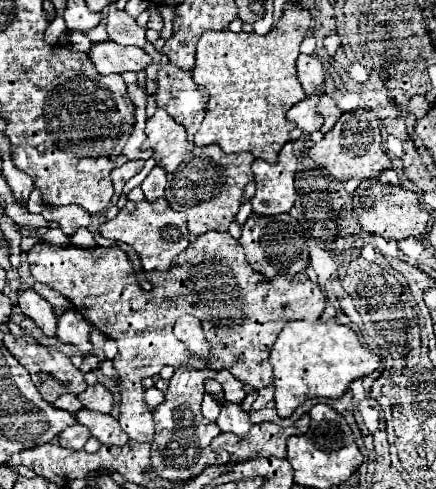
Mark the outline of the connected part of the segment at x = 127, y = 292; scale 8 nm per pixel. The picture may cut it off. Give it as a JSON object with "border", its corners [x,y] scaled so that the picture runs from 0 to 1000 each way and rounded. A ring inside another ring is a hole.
{"border":[[[470,474],[461,479],[438,503],[397,532],[397,544],[383,556],[337,556],[337,573],[351,581],[346,597],[323,593],[323,581],[314,577],[310,548],[287,515],[273,507],[227,507],[236,511],[236,524],[213,524],[204,507],[177,507],[177,503],[117,503],[108,495],[85,495],[62,515],[62,536],[71,564],[85,577],[112,581],[117,589],[195,589],[195,601],[236,601],[236,613],[209,618],[209,663],[227,671],[245,691],[268,699],[268,728],[259,736],[259,748],[278,765],[278,855],[273,867],[291,883],[291,892],[310,904],[346,904],[351,900],[351,851],[337,851],[337,826],[328,814],[328,773],[356,769],[369,761],[374,748],[397,753],[489,753],[498,757],[525,757],[544,777],[571,785],[585,798],[599,798],[626,781],[626,757],[617,744],[617,726],[644,671],[663,654],[732,654],[745,630],[745,605],[727,581],[718,581],[704,560],[686,560],[677,569],[663,564],[635,564],[626,577],[608,577],[599,560],[580,556],[571,536],[562,532],[557,507],[548,491],[530,487],[525,474]],[[516,630],[534,630],[534,646],[516,638]],[[415,642],[443,642],[461,654],[466,679],[475,699],[489,716],[489,736],[456,736],[452,728],[433,724],[420,703],[397,683],[397,663]]]}

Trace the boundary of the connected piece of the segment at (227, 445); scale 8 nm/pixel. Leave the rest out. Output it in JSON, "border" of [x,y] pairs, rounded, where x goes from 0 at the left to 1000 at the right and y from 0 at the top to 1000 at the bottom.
{"border":[[[690,851],[672,871],[663,875],[640,875],[635,867],[603,863],[603,867],[580,867],[571,888],[562,896],[544,896],[539,888],[502,888],[489,904],[484,916],[516,916],[530,928],[530,941],[571,941],[589,933],[608,937],[654,937],[654,900],[672,888],[700,888],[709,879],[709,851]]]}

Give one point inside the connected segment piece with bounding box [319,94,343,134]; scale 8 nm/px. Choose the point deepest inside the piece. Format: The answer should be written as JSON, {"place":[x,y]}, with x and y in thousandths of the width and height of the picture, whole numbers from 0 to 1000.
{"place":[752,221]}

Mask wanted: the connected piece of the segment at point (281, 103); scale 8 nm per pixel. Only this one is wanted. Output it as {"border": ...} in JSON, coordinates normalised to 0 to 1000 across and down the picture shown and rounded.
{"border":[[[658,8],[640,49],[608,74],[530,70],[525,61],[470,65],[452,90],[452,131],[443,164],[479,184],[475,233],[447,274],[447,299],[498,294],[516,315],[576,311],[608,331],[635,331],[663,282],[658,225],[700,200],[681,164],[677,123],[686,90],[709,61],[713,29],[681,8]]]}

